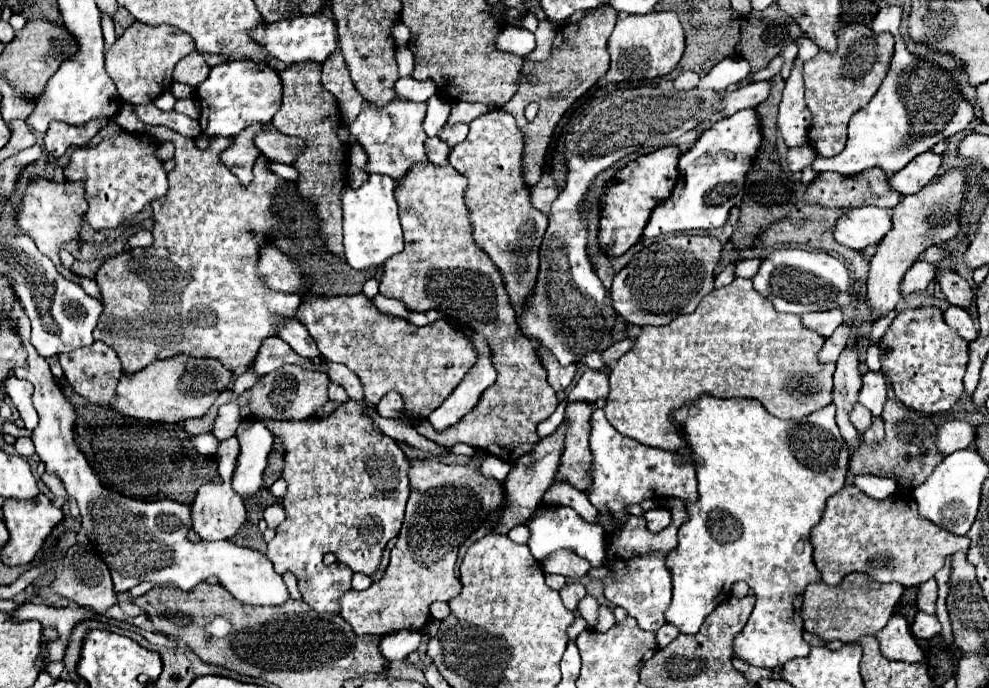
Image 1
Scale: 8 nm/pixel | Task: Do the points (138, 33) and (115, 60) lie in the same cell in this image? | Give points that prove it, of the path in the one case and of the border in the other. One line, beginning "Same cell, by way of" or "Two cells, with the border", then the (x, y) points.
Same cell, by way of (136, 56)

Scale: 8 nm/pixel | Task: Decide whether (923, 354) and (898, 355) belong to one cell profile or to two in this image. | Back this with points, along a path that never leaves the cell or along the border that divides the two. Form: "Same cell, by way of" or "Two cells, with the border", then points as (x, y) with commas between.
Same cell, by way of (919, 359)

